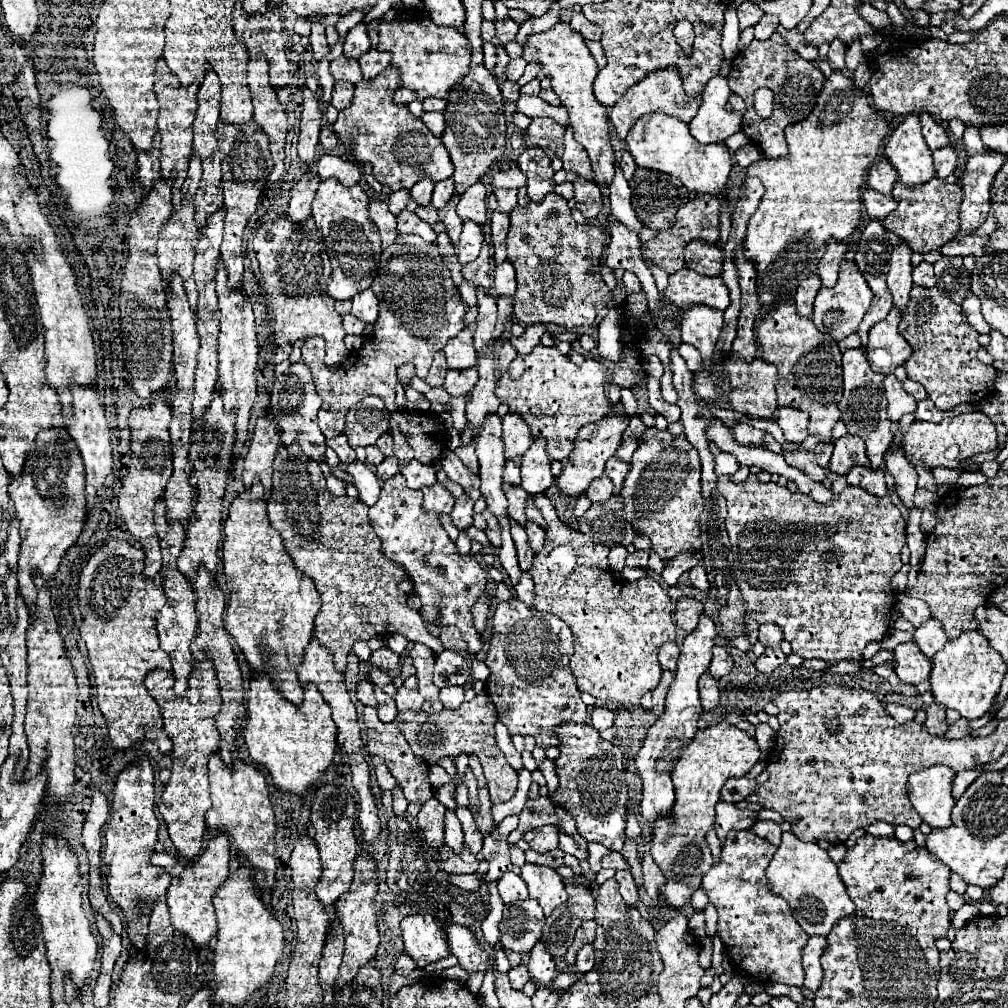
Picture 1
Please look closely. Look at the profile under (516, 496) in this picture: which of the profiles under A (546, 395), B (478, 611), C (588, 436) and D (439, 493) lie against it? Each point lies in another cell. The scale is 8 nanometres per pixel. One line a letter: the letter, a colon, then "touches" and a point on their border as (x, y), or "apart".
A: apart
B: apart
C: apart
D: apart

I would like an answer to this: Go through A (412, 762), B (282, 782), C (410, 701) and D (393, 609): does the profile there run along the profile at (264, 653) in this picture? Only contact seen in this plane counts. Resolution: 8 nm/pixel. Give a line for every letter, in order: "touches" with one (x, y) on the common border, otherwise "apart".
A: apart
B: touches (280, 691)
C: apart
D: touches (295, 563)

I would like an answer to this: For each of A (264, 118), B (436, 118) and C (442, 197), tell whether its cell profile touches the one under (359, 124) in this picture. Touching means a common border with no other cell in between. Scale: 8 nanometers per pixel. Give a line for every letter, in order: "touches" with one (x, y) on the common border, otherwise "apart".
A: apart
B: touches (428, 129)
C: touches (444, 179)

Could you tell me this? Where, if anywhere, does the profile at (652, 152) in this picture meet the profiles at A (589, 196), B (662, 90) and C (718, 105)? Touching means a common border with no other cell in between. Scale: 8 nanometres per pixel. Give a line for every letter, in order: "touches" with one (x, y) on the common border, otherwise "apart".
A: apart
B: touches (654, 111)
C: touches (699, 141)

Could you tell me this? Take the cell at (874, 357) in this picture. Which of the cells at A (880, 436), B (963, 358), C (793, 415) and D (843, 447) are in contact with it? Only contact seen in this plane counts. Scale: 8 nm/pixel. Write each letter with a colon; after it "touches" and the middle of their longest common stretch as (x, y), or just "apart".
A: touches (871, 366)
B: touches (904, 338)
C: apart
D: apart

